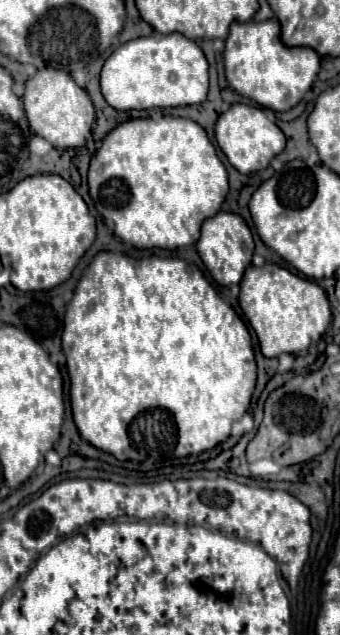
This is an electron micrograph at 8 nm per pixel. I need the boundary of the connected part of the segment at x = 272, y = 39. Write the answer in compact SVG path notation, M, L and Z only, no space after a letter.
M276 19L268 21L248 21L230 25L230 35L226 39L224 49L224 71L228 85L240 93L256 101L258 105L272 111L288 111L292 109L312 87L320 69L320 55L310 47L286 47L280 41L280 25Z

